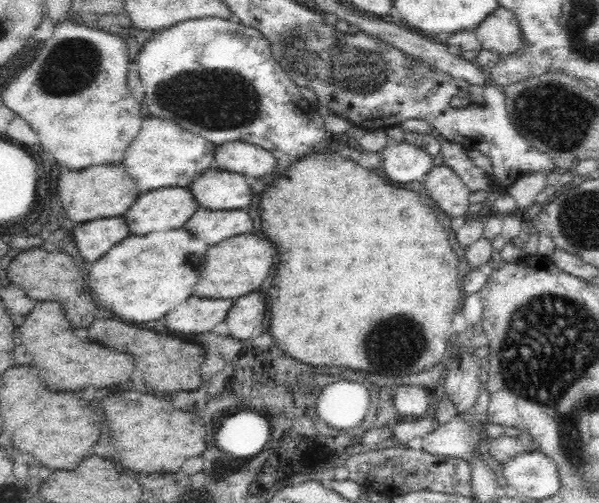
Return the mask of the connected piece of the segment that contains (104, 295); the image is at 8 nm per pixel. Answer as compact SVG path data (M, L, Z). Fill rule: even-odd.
M185 228L153 231L145 236L130 234L93 264L89 284L99 302L119 318L127 322L161 320L191 296L205 252L207 244Z

